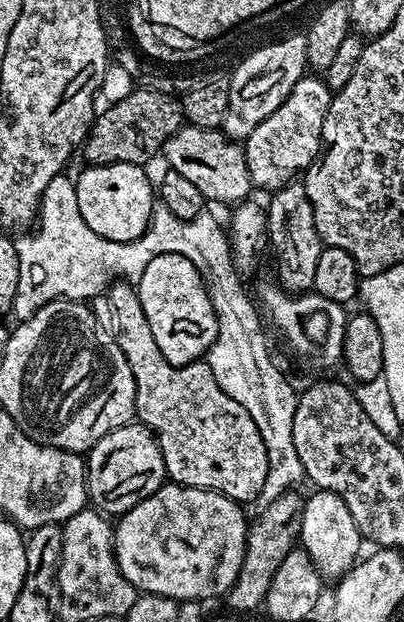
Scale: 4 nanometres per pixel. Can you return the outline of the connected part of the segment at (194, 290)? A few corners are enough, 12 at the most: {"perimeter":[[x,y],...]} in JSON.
{"perimeter":[[180,253],[148,261],[136,286],[148,329],[174,367],[199,362],[218,322]]}

